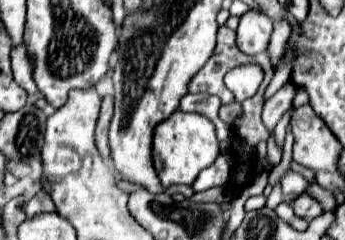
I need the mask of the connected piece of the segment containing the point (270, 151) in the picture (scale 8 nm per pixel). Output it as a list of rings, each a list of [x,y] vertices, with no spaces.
[[[273,137],[267,141],[267,161],[271,167],[277,167],[279,161],[281,161],[281,149],[277,149]]]

